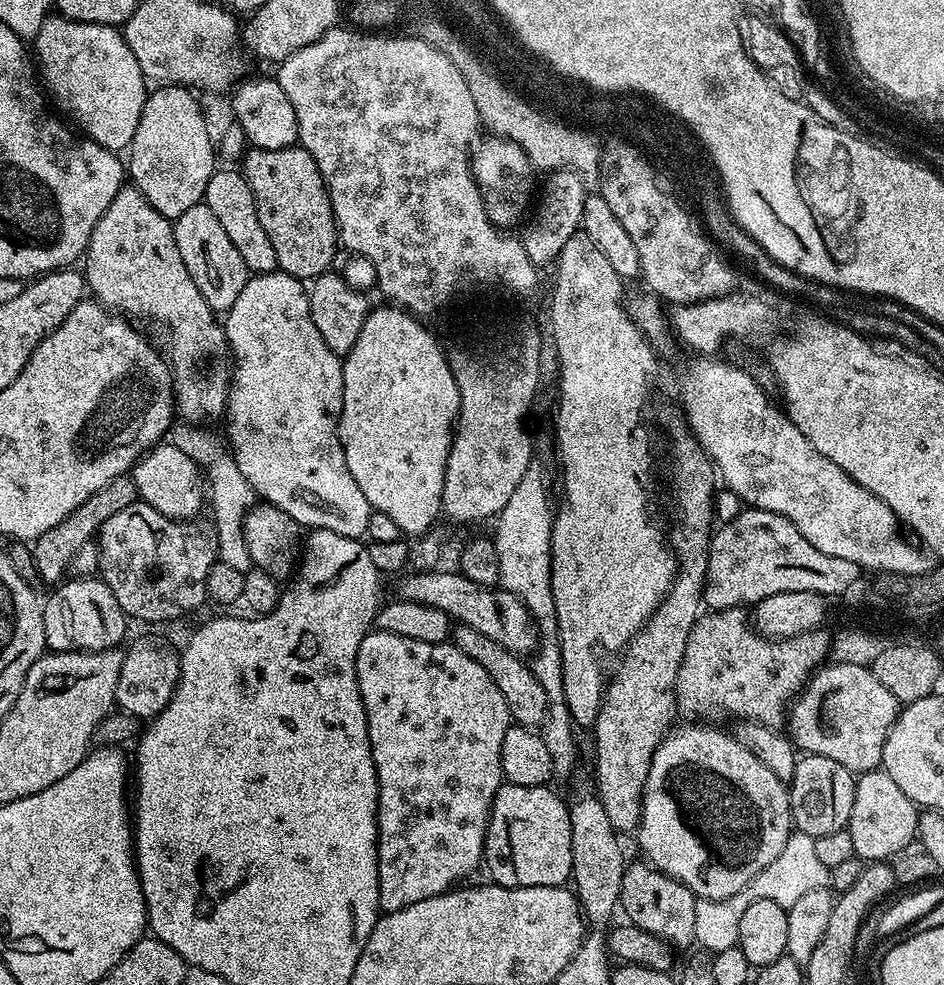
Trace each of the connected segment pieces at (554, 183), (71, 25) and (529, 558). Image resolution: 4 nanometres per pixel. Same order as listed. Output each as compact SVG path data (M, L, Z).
M555 169L551 171L544 184L542 194L538 196L535 205L536 212L520 236L523 248L532 264L542 268L544 264L553 263L559 256L567 239L579 231L583 223L585 198L588 195L586 185L576 172L568 169Z
M49 14L42 22L34 44L38 72L46 88L48 83L47 91L52 91L57 102L84 127L83 135L111 152L119 153L120 148L127 149L134 138L134 130L138 130L138 118L142 118L142 106L150 88L142 74L142 66L138 66L138 58L134 58L124 40L123 31L110 24L80 24L59 14Z
M533 462L526 474L514 486L510 502L500 512L496 524L494 543L500 567L500 584L514 594L533 617L555 617L552 593L552 522L554 508L548 505L548 484L539 463Z

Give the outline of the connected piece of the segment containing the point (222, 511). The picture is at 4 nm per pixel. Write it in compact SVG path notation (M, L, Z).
M180 422L175 425L171 429L170 432L170 443L172 443L178 450L182 450L182 454L186 454L186 458L190 458L193 462L200 467L200 471L202 473L203 479L206 481L206 496L210 501L210 508L212 504L212 513L210 513L210 519L213 524L216 525L216 533L218 534L218 559L222 562L227 562L229 566L235 566L236 569L242 570L243 572L249 572L251 568L254 567L252 559L250 558L250 550L244 544L244 519L248 516L248 512L254 505L257 503L258 497L256 495L255 490L250 486L250 482L246 482L246 477L242 475L242 470L238 470L238 462L234 459L231 454L231 451L226 447L225 441L223 439L220 440L215 436L212 432L207 432L207 427L204 426L193 426L187 422Z

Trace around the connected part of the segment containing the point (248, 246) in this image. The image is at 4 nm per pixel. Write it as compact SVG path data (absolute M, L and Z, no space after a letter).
M221 167L212 173L210 182L206 182L203 203L210 206L218 222L226 229L230 242L242 254L242 262L246 262L249 273L277 271L274 245L270 242L270 234L262 230L262 222L258 222L258 206L254 202L254 190L250 190L250 182L246 182L243 171Z

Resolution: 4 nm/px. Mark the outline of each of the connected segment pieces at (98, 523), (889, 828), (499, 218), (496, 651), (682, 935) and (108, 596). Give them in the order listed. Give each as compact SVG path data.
M125 474L106 482L106 486L90 494L90 498L86 498L86 502L78 506L78 510L66 514L66 518L62 518L58 526L50 526L46 534L42 534L33 541L31 553L35 573L44 581L50 582L49 584L59 583L65 575L70 558L76 556L82 546L93 543L94 537L106 522L106 518L118 514L118 510L126 510L126 506L137 503L137 500L136 484L132 481L131 475Z
M882 770L865 772L856 781L854 810L850 810L847 831L856 856L864 862L888 862L908 843L917 839L918 805Z
M497 134L486 135L484 141L481 142L480 148L473 147L470 152L472 162L472 176L476 179L476 185L480 187L480 193L484 196L484 206L488 210L488 217L495 228L501 230L512 230L512 227L519 222L524 216L524 211L529 208L534 200L534 192L532 196L532 175L534 169L530 158L526 158L526 154L514 142L505 140L504 137Z
M461 623L453 627L450 640L458 650L462 650L462 654L466 654L466 658L474 658L474 662L478 662L478 666L482 666L482 670L490 674L490 679L494 682L494 686L498 686L502 698L506 698L508 712L519 727L535 729L543 725L548 718L550 703L548 695L542 682L534 678L531 667L525 661L523 664L520 661L523 659L517 653L506 650L506 646L494 642L494 638L486 638L486 634L474 630L474 626Z
M647 862L629 863L624 869L619 907L631 923L642 930L662 938L666 943L692 944L696 939L694 930L694 910L698 897L682 882L670 878Z
M68 578L59 586L53 587L48 600L43 601L44 610L44 643L54 652L101 652L107 648L115 648L121 642L129 621L122 606L118 606L118 598L100 578Z

